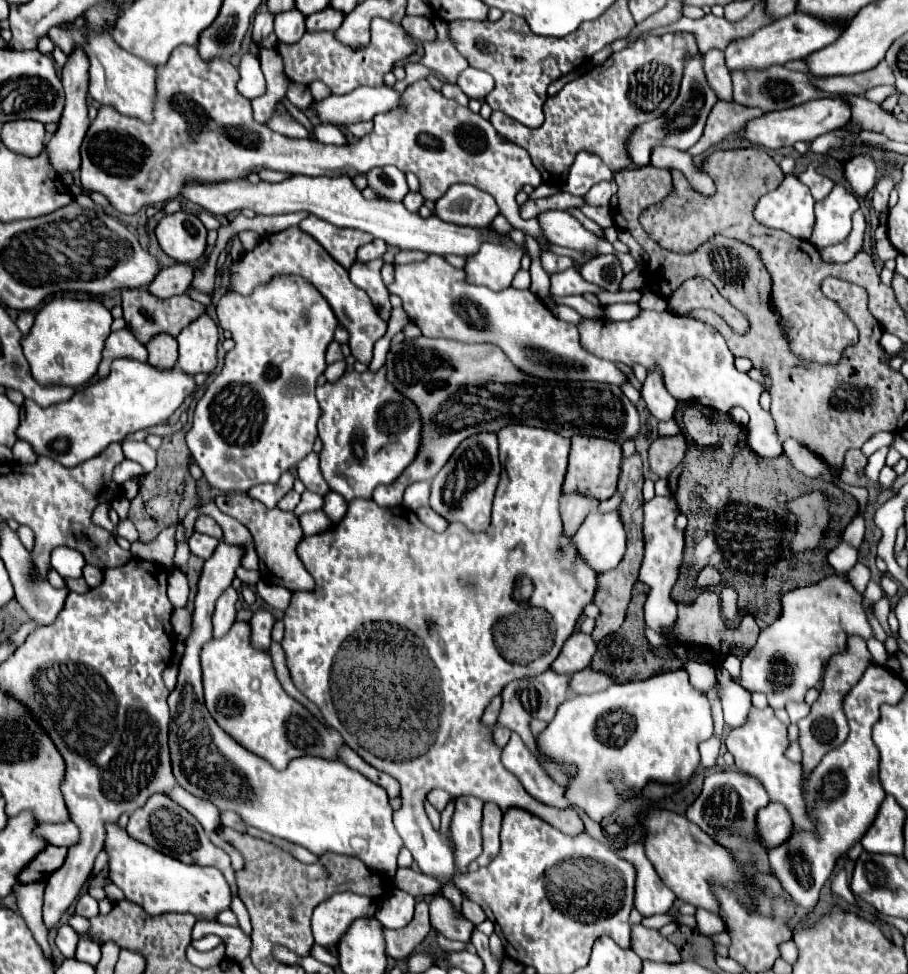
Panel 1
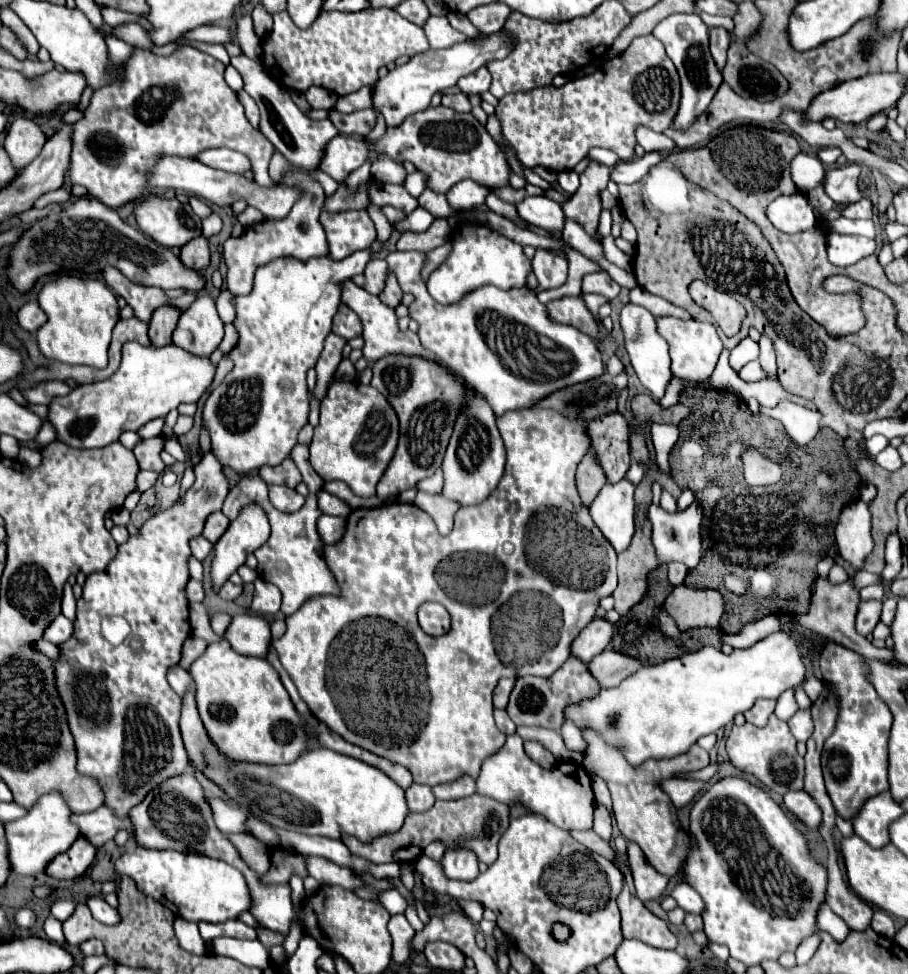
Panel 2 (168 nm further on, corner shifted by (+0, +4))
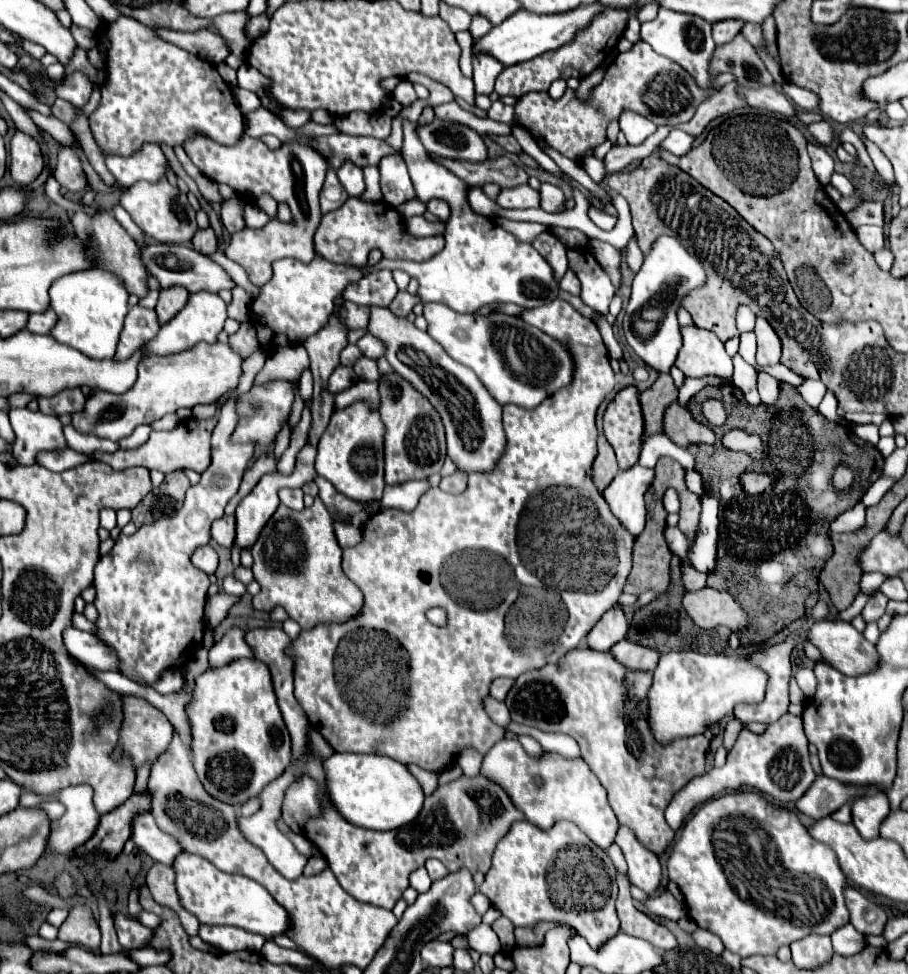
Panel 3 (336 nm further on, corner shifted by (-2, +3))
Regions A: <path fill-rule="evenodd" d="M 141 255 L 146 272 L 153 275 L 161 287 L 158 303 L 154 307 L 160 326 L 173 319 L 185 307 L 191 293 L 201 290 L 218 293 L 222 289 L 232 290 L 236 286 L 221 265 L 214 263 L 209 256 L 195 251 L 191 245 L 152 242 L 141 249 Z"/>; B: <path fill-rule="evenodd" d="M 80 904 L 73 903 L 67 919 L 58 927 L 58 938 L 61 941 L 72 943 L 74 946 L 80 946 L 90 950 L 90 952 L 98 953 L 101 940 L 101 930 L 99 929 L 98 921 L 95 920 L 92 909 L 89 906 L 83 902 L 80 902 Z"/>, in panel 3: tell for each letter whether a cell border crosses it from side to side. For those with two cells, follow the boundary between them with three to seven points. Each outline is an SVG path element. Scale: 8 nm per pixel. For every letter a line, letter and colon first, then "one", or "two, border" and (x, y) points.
A: two, border (161, 288), (181, 284), (190, 293)
B: one

